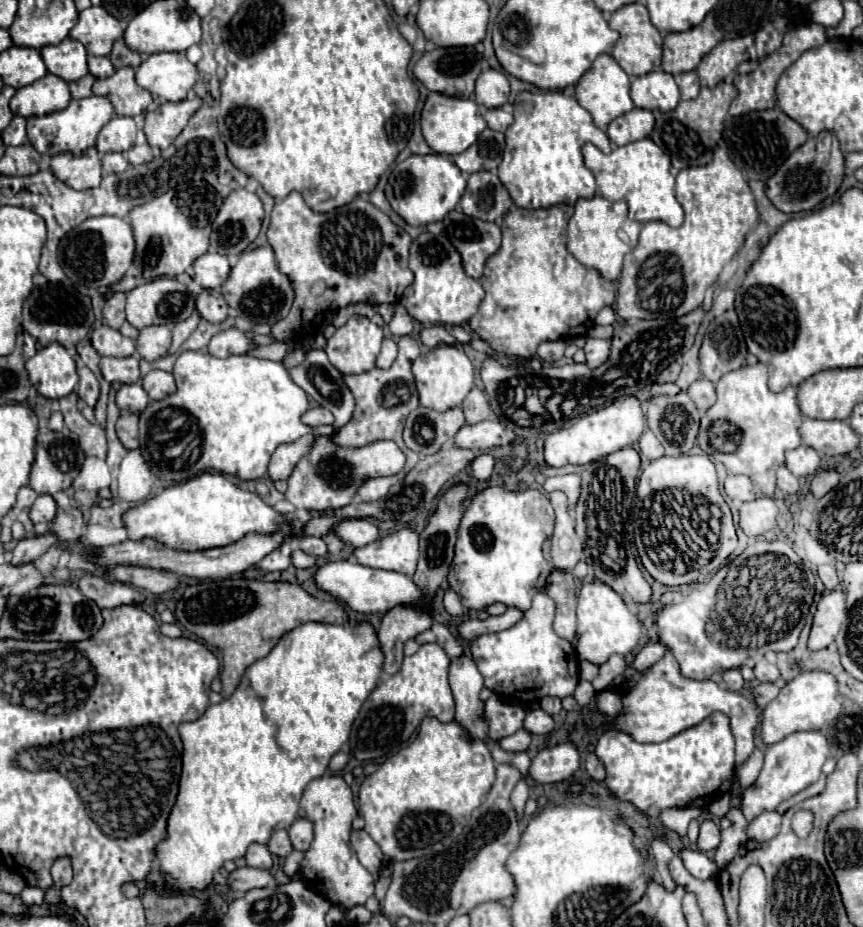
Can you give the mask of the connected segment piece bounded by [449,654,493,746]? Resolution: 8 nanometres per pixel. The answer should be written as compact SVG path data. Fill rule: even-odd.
M461 654L459 658L451 658L449 664L449 686L455 698L455 720L473 736L485 740L489 746L493 742L487 738L487 722L483 718L483 702L479 700L481 672L471 656Z

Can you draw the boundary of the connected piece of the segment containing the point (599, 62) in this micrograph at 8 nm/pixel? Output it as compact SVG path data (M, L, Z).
M601 54L597 60L591 64L591 68L581 76L581 80L575 86L575 98L577 102L593 116L595 126L605 128L611 120L617 116L623 116L625 112L633 110L633 100L629 96L629 76L621 72L621 66L613 60L611 54Z

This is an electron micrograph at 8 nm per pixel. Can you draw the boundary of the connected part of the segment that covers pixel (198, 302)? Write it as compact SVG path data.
M219 288L213 290L201 290L195 298L195 308L201 314L201 318L209 322L223 322L227 318L229 306L225 304L225 298L221 296Z

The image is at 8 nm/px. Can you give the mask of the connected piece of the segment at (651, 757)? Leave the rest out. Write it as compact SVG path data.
M723 712L709 714L701 724L691 726L659 744L639 744L629 734L607 730L601 734L595 754L607 768L609 790L637 806L649 818L665 808L703 808L729 792L735 772L735 742L729 718Z

